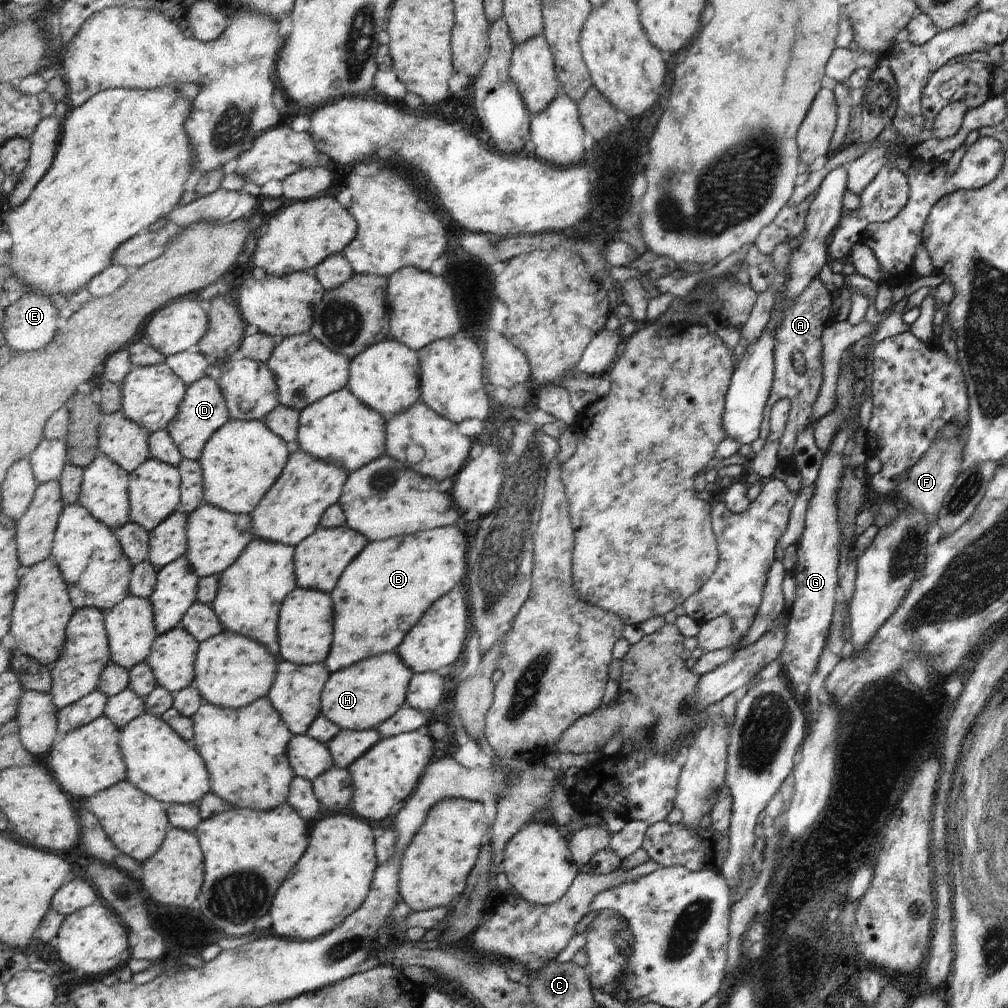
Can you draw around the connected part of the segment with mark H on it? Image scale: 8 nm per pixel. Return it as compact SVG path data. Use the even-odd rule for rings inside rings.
M395 650L362 660L349 668L332 673L322 692L322 714L342 729L364 731L377 729L407 704L406 696L414 669Z

